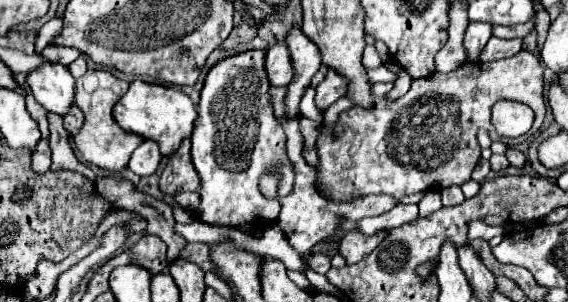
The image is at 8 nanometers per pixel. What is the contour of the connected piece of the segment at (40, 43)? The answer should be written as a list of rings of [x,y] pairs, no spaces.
[[[54,17],[50,19],[38,33],[38,39],[36,39],[36,53],[40,53],[52,39],[56,39],[60,35],[60,29],[62,29],[62,19],[60,17]]]

